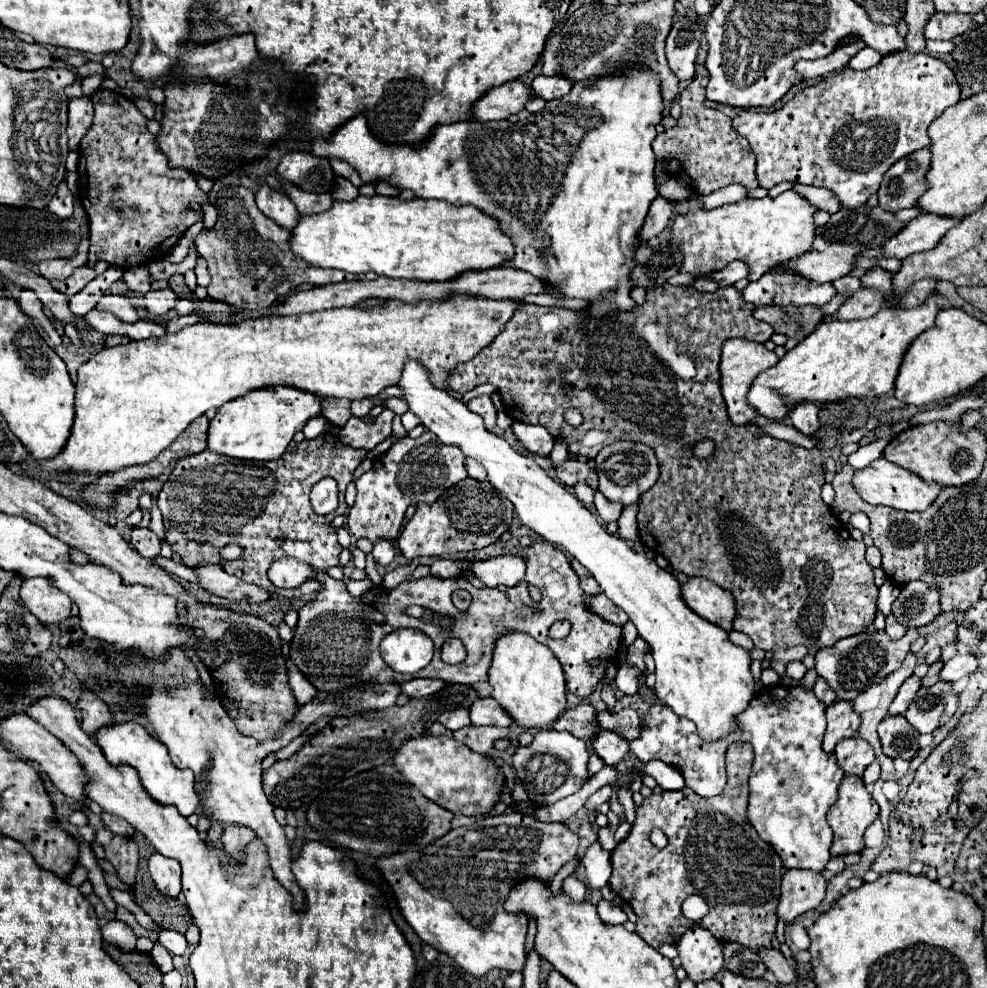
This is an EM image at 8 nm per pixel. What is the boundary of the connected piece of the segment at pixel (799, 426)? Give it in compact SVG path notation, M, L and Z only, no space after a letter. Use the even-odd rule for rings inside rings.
M797 403L791 409L789 419L797 431L801 431L805 435L813 435L819 429L817 413L819 413L819 407L815 403Z

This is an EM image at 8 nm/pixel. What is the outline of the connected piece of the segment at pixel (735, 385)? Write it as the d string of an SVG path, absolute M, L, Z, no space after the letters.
M731 339L723 345L723 353L721 353L721 389L723 389L723 399L727 403L727 411L729 411L729 419L735 425L749 425L753 419L761 417L747 401L747 393L755 381L755 377L773 367L779 361L779 357L773 351L767 351L761 343L751 343L747 339Z

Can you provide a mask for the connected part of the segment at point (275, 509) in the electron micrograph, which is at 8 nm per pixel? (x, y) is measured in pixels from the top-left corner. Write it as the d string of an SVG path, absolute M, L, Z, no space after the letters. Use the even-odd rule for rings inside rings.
M327 431L315 439L303 439L301 443L293 441L287 453L273 461L243 461L213 451L185 457L175 465L157 497L167 529L165 539L187 567L219 563L241 581L287 599L319 593L323 585L317 579L307 579L295 589L279 589L271 585L267 571L271 563L281 557L299 559L315 571L327 571L339 563L341 545L329 523L335 515L345 515L347 503L343 493L365 455L365 449L349 447L341 443L335 433ZM327 475L339 485L339 507L331 515L317 515L311 509L309 493L311 487ZM229 541L237 541L243 547L243 555L235 561L225 561L221 557L221 549Z

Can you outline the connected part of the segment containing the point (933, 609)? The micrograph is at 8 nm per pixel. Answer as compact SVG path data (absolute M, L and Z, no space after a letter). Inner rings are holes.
M923 581L907 583L893 605L895 619L905 627L929 625L939 615L939 593Z

